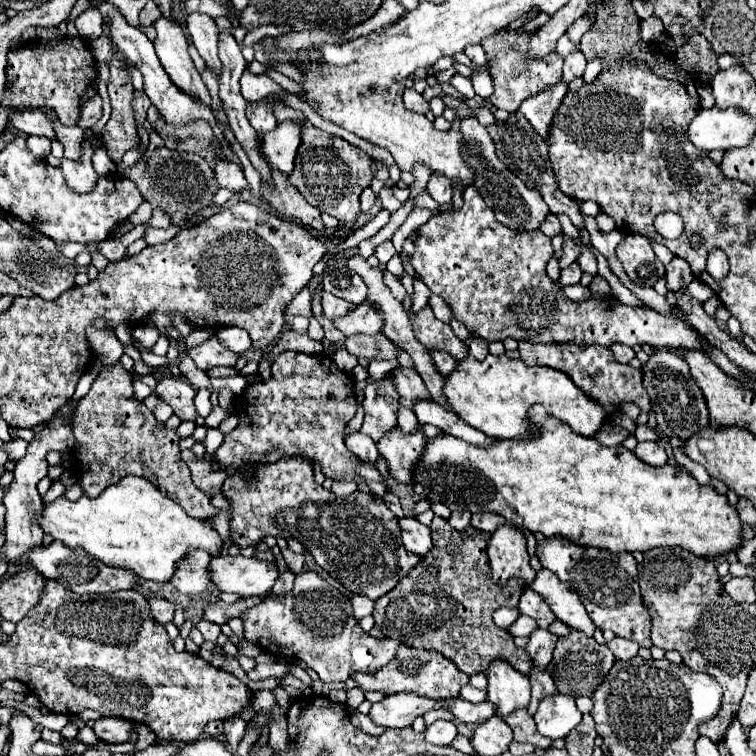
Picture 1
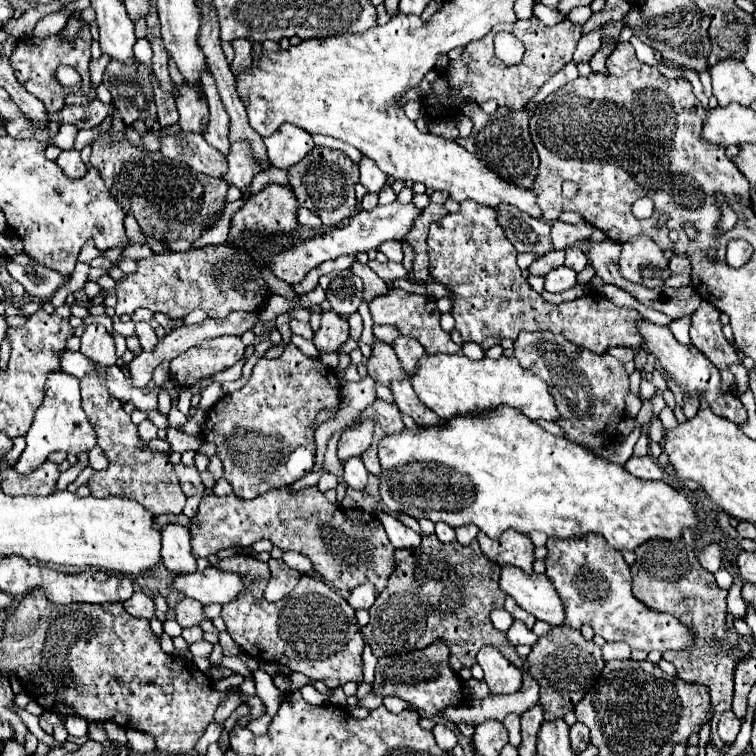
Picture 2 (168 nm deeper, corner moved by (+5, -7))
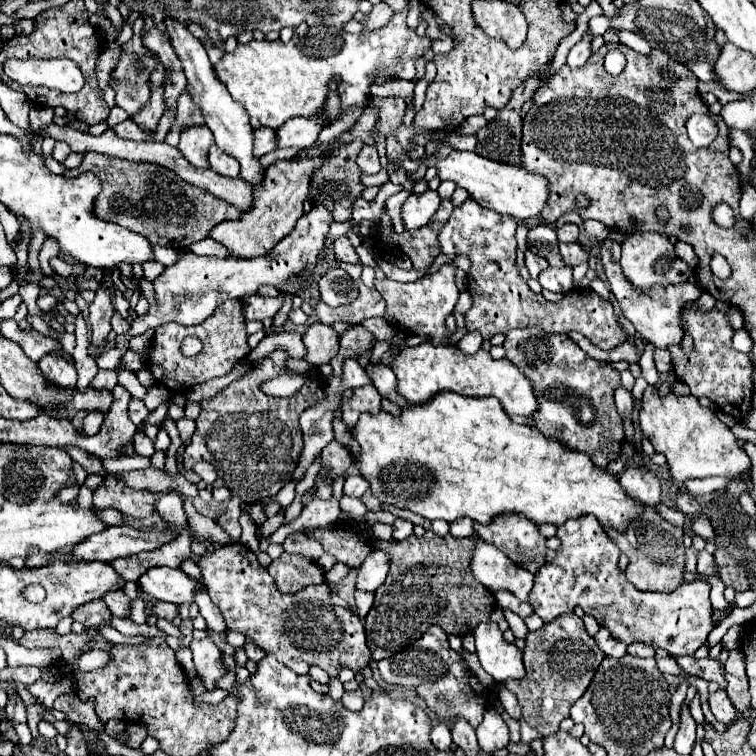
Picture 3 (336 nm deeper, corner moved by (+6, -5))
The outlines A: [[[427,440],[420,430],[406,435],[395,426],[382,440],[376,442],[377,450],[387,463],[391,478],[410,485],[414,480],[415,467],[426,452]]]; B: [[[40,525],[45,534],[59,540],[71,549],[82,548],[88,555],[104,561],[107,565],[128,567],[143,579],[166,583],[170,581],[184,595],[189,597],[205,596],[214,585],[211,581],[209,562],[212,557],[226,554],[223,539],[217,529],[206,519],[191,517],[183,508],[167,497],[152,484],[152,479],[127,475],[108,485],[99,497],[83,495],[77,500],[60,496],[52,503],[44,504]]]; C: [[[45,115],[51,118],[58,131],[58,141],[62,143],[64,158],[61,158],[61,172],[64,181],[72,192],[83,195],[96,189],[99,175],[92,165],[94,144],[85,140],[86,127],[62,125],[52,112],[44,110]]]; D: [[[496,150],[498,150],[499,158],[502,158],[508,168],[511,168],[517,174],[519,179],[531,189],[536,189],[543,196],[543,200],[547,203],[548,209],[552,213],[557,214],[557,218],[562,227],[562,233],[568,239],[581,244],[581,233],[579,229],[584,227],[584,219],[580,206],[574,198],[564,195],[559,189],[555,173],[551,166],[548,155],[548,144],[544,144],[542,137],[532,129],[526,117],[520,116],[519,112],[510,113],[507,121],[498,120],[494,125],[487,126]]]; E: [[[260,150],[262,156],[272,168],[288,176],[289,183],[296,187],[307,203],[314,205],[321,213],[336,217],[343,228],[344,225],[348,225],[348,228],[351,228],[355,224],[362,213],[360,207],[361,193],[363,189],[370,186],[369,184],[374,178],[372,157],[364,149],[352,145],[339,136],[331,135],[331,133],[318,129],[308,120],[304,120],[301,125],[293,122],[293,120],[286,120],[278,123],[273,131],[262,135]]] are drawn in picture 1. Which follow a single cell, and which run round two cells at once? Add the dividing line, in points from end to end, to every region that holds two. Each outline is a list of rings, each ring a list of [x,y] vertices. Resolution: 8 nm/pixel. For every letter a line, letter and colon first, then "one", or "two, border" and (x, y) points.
A: one
B: two, border (211, 557), (205, 551), (195, 550), (177, 566), (177, 570), (170, 580)
C: two, border (84, 139), (81, 142), (81, 157), (79, 160), (64, 158)
D: two, border (557, 214), (563, 213), (579, 228)
E: two, border (300, 125), (300, 142), (294, 156), (293, 167), (287, 175)

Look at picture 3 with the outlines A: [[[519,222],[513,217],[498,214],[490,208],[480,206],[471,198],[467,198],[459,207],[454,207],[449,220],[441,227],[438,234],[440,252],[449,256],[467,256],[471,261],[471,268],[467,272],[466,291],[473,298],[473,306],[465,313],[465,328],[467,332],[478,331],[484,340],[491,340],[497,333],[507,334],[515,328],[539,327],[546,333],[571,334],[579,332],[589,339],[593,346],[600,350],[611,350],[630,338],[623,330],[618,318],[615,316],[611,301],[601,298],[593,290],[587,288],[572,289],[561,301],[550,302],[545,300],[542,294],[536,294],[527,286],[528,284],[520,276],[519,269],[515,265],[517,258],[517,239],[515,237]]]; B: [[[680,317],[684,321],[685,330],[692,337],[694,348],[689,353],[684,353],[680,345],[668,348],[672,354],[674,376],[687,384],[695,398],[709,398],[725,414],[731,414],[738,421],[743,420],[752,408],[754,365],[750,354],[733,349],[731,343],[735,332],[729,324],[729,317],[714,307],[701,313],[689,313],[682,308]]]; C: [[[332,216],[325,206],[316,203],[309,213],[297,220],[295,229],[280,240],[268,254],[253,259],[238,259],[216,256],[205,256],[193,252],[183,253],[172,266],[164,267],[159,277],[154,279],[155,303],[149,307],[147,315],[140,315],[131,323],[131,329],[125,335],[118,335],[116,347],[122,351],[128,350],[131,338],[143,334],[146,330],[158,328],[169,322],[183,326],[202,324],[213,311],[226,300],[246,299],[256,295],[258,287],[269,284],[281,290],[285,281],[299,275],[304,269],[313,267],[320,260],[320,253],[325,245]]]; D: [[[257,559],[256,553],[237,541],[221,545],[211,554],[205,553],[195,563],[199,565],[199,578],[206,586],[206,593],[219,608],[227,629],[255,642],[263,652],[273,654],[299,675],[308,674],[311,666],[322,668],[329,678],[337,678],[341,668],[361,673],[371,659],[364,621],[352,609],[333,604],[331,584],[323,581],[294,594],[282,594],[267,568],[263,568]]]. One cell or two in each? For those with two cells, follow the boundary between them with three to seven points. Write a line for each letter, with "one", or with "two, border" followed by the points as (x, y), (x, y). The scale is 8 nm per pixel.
A: one
B: one
C: one
D: one

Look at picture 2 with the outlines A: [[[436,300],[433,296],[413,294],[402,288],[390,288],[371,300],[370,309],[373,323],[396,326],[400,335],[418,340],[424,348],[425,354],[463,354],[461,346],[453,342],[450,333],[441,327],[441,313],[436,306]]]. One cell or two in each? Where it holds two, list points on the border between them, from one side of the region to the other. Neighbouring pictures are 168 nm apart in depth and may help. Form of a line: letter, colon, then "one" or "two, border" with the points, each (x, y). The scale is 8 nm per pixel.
A: one

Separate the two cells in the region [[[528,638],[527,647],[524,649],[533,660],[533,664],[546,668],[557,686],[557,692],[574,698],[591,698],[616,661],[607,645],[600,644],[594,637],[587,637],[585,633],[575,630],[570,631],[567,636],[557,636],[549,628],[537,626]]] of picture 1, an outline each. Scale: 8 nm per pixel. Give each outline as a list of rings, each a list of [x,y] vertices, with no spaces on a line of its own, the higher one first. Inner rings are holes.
[[[537,626],[528,638],[527,647],[524,649],[533,660],[533,664],[546,668],[551,662],[559,636],[551,632],[549,628],[544,629]]]
[[[572,630],[567,636],[559,636],[546,671],[550,673],[555,682],[557,692],[571,695],[574,698],[581,696],[591,698],[605,680],[615,661],[615,656],[607,645],[598,643],[594,637],[587,637],[585,633]]]

